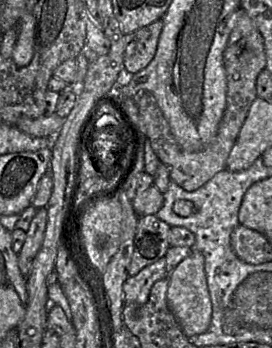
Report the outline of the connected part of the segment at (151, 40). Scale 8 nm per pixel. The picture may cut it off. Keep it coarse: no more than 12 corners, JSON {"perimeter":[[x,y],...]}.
{"perimeter":[[162,19],[123,35],[123,68],[144,69],[153,59]]}

